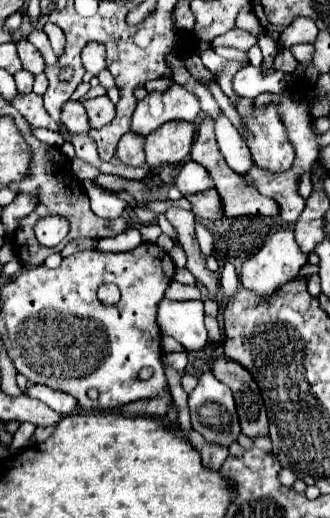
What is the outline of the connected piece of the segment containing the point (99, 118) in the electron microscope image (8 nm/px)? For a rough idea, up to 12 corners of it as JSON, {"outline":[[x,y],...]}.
{"outline":[[106,95],[84,103],[90,127],[108,125],[116,111]]}

